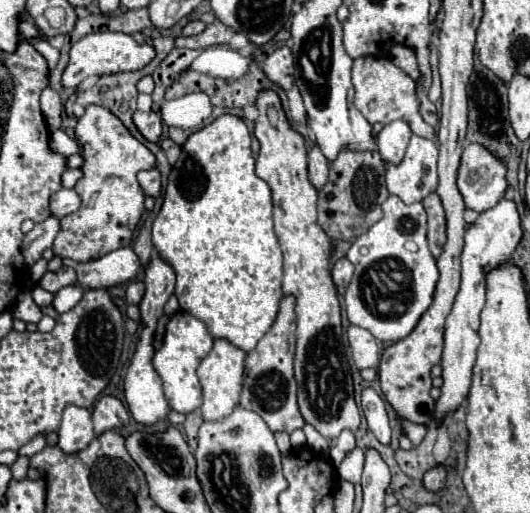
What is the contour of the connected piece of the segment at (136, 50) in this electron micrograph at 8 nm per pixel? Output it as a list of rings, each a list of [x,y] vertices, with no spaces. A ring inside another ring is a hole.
[[[107,31],[105,35],[87,35],[71,47],[71,59],[63,73],[63,87],[77,87],[89,75],[111,75],[125,71],[139,71],[155,57],[155,47],[147,41],[139,43],[133,35]]]

